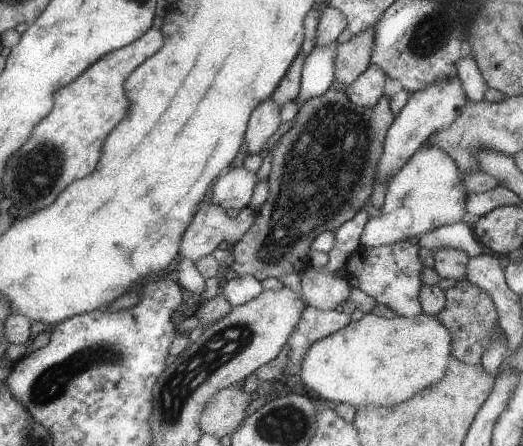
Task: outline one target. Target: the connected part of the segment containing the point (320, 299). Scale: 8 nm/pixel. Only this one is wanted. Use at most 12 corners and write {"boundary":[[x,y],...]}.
{"boundary":[[310,264],[300,272],[304,302],[332,310],[350,294],[348,280]]}

